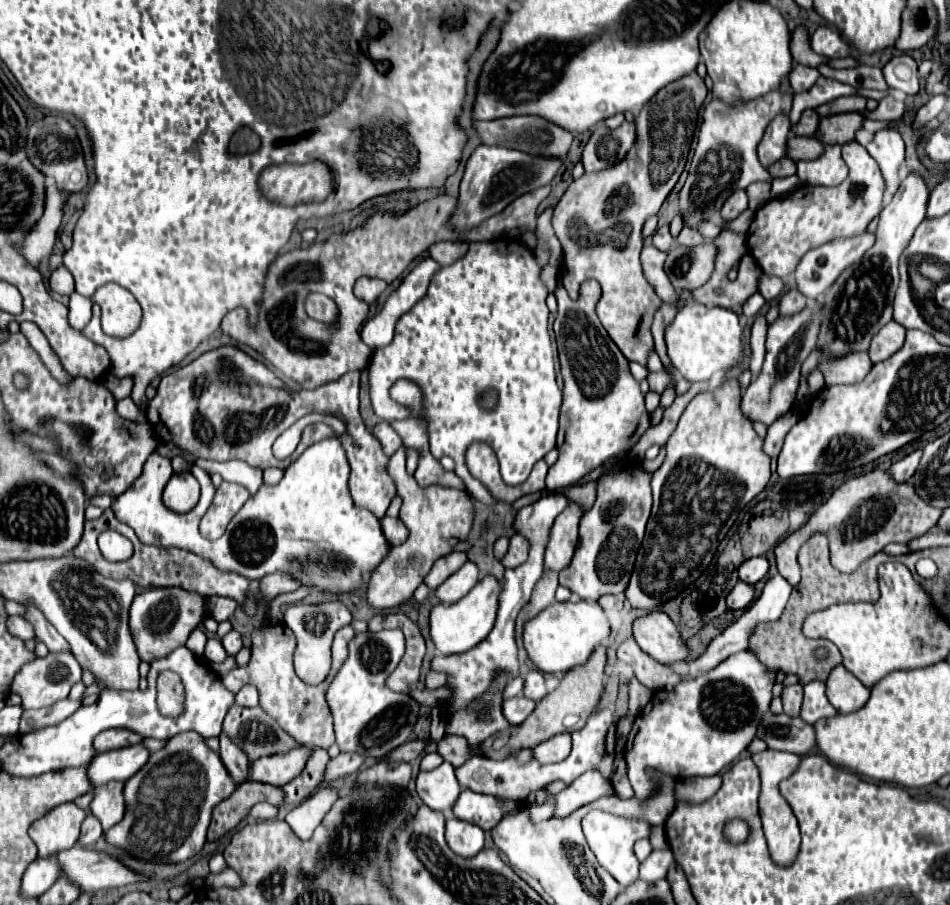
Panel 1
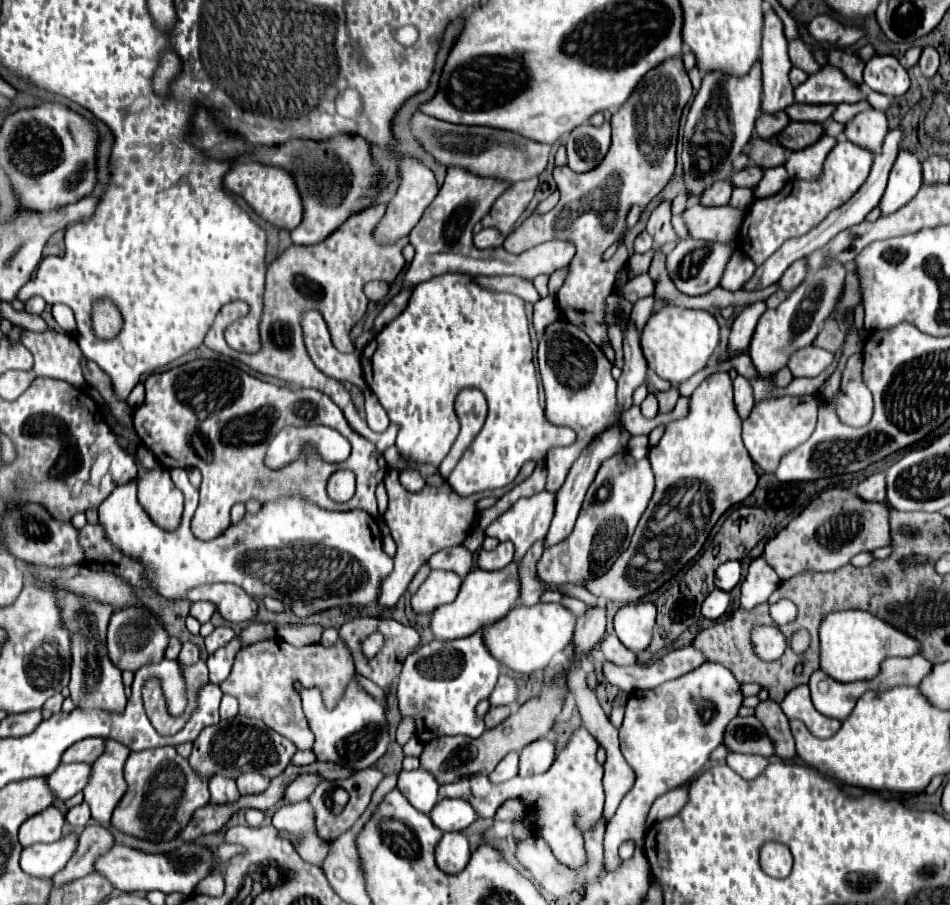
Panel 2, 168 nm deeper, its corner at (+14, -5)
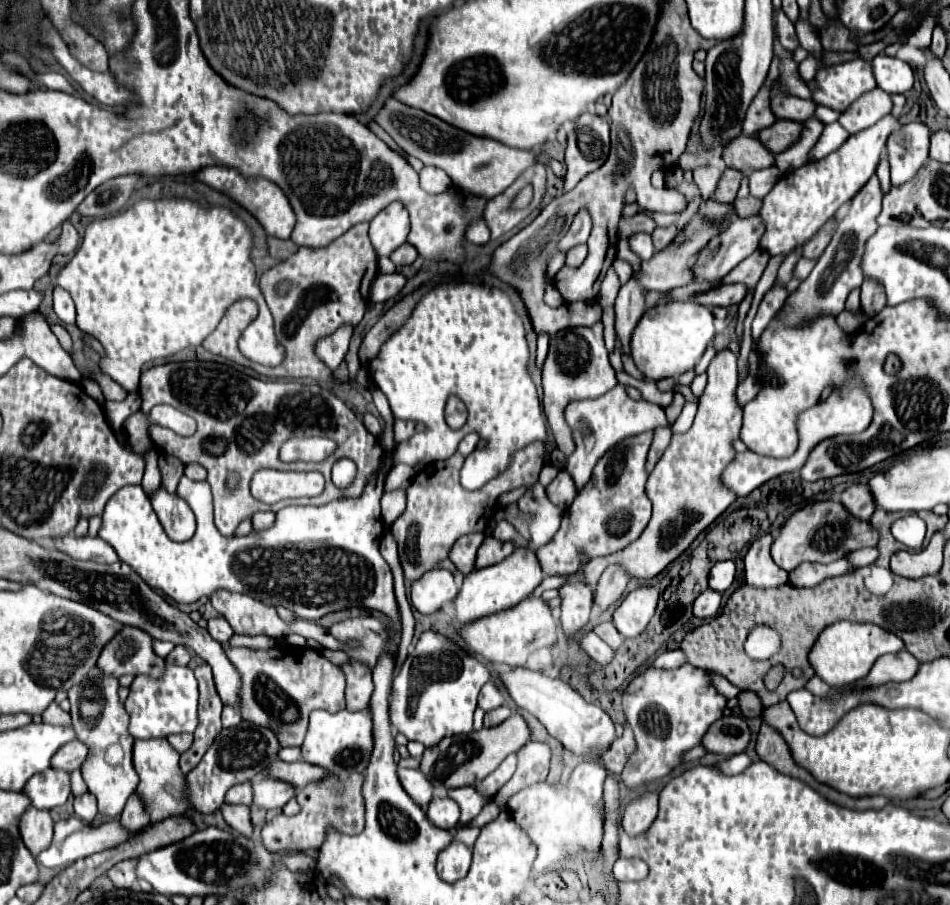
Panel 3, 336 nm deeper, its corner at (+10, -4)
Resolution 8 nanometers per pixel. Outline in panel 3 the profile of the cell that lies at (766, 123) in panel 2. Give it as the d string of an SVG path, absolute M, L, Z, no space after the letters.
M766 80L762 90L756 94L754 102L748 106L746 118L744 118L744 124L742 124L742 134L754 136L754 134L758 134L758 130L768 128L770 124L776 122L776 118L770 110L770 84L772 82Z

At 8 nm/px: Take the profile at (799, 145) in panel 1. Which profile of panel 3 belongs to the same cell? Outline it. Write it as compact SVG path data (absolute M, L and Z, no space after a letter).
M738 136L730 140L722 148L722 160L728 168L740 170L744 174L750 174L754 170L762 170L774 164L774 154L764 150L758 138L754 136Z

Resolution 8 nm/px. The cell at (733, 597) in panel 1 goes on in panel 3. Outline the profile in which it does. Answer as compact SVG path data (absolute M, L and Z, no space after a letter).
M706 590L694 600L692 614L696 618L714 618L718 608L720 608L720 594L714 590Z

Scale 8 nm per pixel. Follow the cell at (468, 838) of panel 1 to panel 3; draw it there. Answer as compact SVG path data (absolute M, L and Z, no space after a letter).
M452 842L438 854L436 870L444 882L456 882L468 874L472 850L462 842Z

